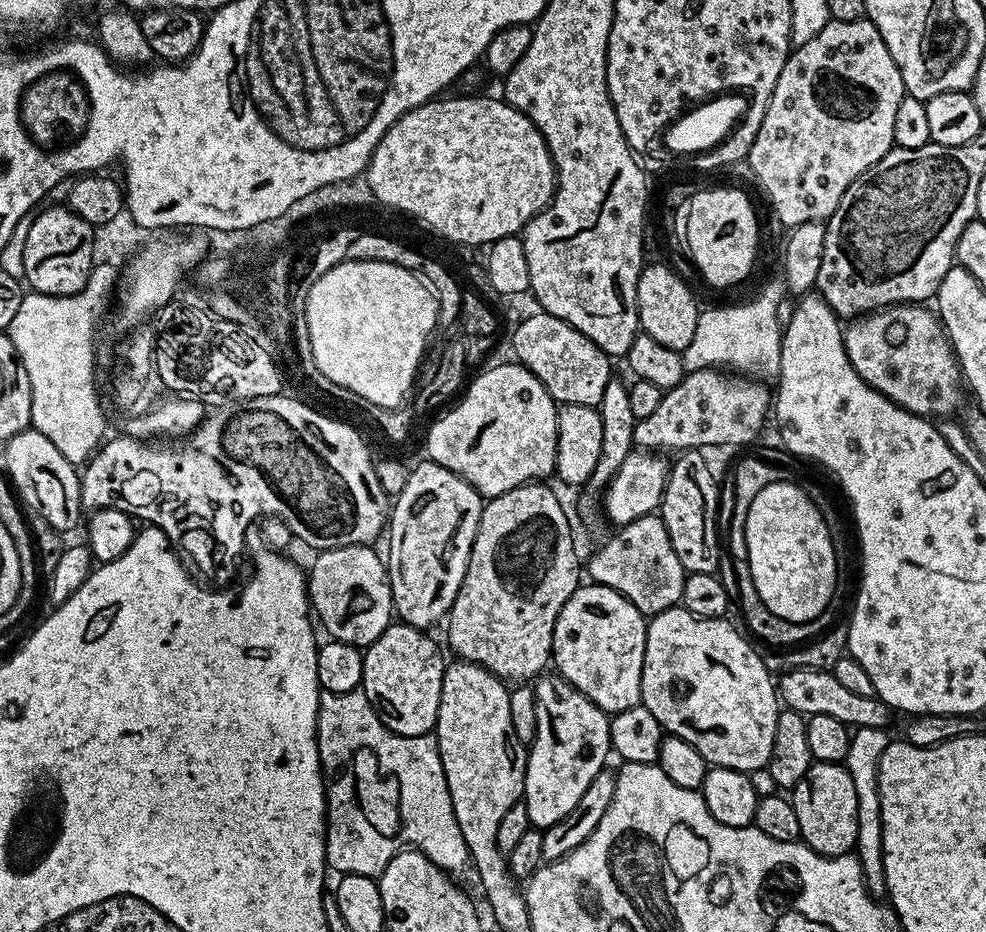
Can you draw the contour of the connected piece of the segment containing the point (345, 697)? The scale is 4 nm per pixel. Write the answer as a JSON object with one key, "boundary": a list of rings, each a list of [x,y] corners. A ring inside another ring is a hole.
{"boundary":[[[363,690],[352,691],[350,693],[330,693],[321,691],[320,694],[320,713],[316,723],[316,741],[320,751],[320,770],[324,773],[324,799],[326,801],[326,839],[324,841],[324,854],[326,864],[337,874],[348,873],[350,875],[364,875],[373,878],[379,877],[382,870],[398,853],[405,851],[409,846],[413,849],[426,854],[430,862],[434,862],[440,869],[449,874],[457,874],[464,867],[469,867],[470,857],[466,838],[462,838],[462,830],[458,830],[458,822],[454,818],[454,806],[450,802],[450,790],[446,786],[446,774],[442,770],[442,758],[438,750],[438,742],[435,735],[426,736],[399,736],[396,732],[389,730],[378,718],[374,706],[366,698]]]}

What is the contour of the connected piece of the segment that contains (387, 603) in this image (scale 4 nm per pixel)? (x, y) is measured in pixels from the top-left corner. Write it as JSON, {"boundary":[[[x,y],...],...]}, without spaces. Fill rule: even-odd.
{"boundary":[[[366,544],[323,549],[306,576],[315,619],[324,623],[333,641],[352,644],[361,650],[373,644],[394,620],[388,570],[381,553],[379,556],[374,549]]]}

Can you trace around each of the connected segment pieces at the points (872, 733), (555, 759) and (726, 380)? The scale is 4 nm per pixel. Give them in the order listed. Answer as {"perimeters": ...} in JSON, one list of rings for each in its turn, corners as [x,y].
{"perimeters":[[[[882,728],[855,729],[852,732],[850,750],[842,762],[848,769],[850,779],[854,782],[854,794],[858,794],[858,838],[854,854],[860,859],[868,895],[877,898],[883,897],[888,890],[884,881],[884,863],[882,862],[882,806],[880,805],[880,787],[878,786],[880,759],[882,754],[886,754],[886,746],[890,742],[888,734]]],[[[544,674],[535,681],[537,706],[536,739],[528,748],[528,765],[524,779],[524,795],[522,803],[526,806],[526,814],[530,814],[532,827],[546,829],[562,822],[574,806],[578,806],[578,798],[586,794],[586,786],[594,782],[598,773],[605,771],[604,764],[612,752],[612,739],[610,738],[609,713],[594,706],[586,694],[582,694],[574,685],[559,674]]],[[[700,368],[696,372],[688,372],[682,378],[682,382],[678,382],[678,386],[667,389],[663,393],[661,402],[655,407],[651,415],[636,421],[634,426],[634,445],[640,450],[664,450],[660,448],[669,448],[672,454],[679,453],[681,450],[709,450],[708,448],[720,448],[723,444],[748,444],[760,431],[764,428],[764,423],[770,420],[770,388],[767,383],[761,382],[756,378],[749,378],[743,374],[729,374],[724,370],[715,368]]]]}

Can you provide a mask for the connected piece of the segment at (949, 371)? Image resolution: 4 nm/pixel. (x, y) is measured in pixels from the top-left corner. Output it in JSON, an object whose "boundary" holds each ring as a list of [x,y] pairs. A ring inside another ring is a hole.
{"boundary":[[[894,304],[853,319],[843,329],[844,349],[858,374],[874,390],[916,416],[949,416],[960,408],[962,373],[939,315],[920,304]]]}

